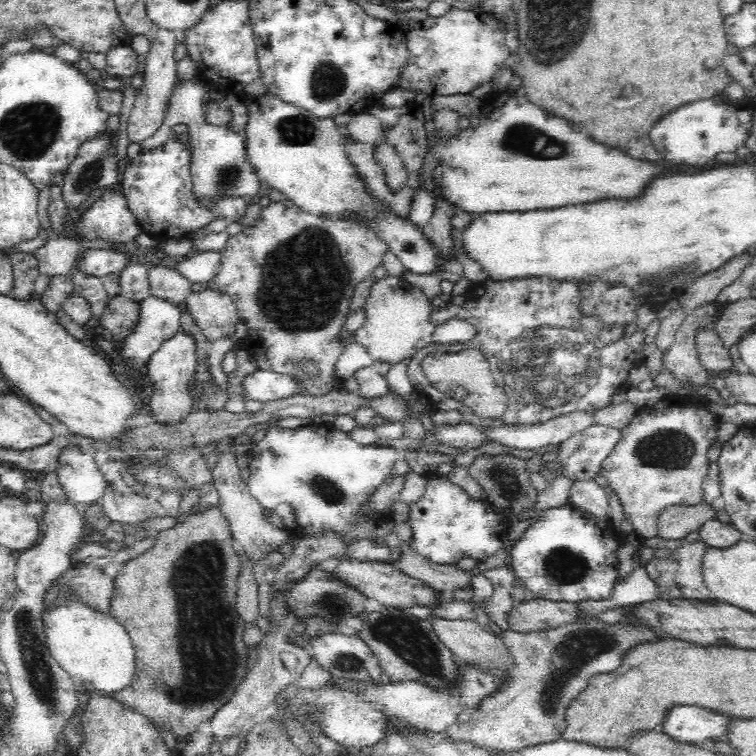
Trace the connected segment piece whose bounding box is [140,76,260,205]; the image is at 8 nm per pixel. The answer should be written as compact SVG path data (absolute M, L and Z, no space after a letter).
M194 76L192 80L182 82L182 84L175 84L169 101L170 112L166 115L164 123L160 125L160 128L157 128L156 132L150 138L147 138L140 143L140 153L161 145L162 141L165 141L170 136L170 132L174 125L184 123L188 128L188 146L190 146L190 150L192 150L193 168L191 169L191 175L196 197L203 198L202 201L204 201L204 203L208 203L209 205L210 203L213 203L213 198L216 195L219 195L222 191L224 191L224 193L242 195L242 197L246 197L246 200L255 201L260 197L258 194L260 183L256 176L256 172L254 172L252 166L246 161L246 157L244 157L246 156L244 137L236 134L229 128L229 126L223 128L206 121L204 98L208 92L209 85L210 84L197 76Z

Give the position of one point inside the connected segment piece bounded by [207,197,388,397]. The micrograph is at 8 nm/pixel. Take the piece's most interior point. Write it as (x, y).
(292, 274)

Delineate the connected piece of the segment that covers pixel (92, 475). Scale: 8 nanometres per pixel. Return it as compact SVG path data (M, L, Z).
M68 446L56 460L58 480L68 500L77 507L103 498L107 482L90 454Z

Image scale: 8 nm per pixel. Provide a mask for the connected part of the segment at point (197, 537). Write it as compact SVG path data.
M210 506L196 516L184 516L174 527L158 532L154 546L127 560L112 581L108 610L125 628L136 659L132 684L109 695L116 702L142 713L156 726L172 730L177 737L199 729L203 722L212 718L232 698L236 686L248 672L248 652L242 640L246 621L236 607L236 578L241 562L236 541L219 508Z

